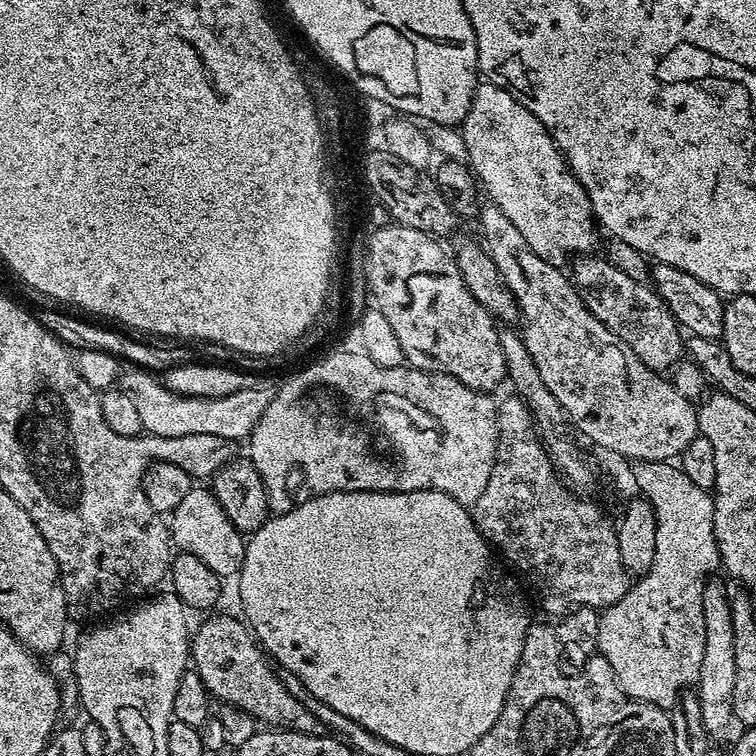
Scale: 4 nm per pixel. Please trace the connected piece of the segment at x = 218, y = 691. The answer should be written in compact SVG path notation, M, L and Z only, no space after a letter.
M239 615L237 616L212 616L197 632L195 629L194 635L191 637L190 656L194 661L194 670L202 678L204 685L208 687L209 693L215 699L217 696L225 705L232 705L249 712L253 719L261 725L271 726L276 730L305 732L311 736L325 735L326 728L324 728L323 722L312 713L307 712L300 704L299 698L276 677L277 669L273 667L264 649L260 647L251 627Z

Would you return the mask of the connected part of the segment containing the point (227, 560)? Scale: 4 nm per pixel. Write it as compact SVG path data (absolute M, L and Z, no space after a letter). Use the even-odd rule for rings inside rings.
M193 486L177 508L170 513L170 519L172 542L179 551L202 558L202 562L206 562L206 566L210 566L210 570L214 570L214 574L221 578L235 577L239 573L240 567L244 565L245 537L236 529L234 522L230 520L211 490Z

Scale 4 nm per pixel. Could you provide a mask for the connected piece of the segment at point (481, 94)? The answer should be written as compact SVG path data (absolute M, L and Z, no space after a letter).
M480 82L472 99L470 110L462 125L462 135L468 151L466 160L477 181L482 185L487 199L497 204L514 222L514 226L526 238L526 246L538 258L557 266L563 265L564 259L575 258L593 251L598 233L598 221L592 214L592 203L582 186L582 182L572 173L572 167L560 153L548 128L513 93L496 84Z

